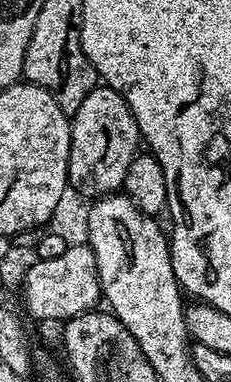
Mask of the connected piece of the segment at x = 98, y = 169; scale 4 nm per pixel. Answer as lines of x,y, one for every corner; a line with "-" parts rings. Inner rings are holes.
95,85
89,92
89,96
85,96
85,100
81,100
79,107
73,111
71,118
71,147
69,148
69,164
67,165
67,181
70,189
84,194
87,200
98,200
108,194
116,193
122,187
126,172
140,150
139,125
129,108
127,99
120,96
109,85

